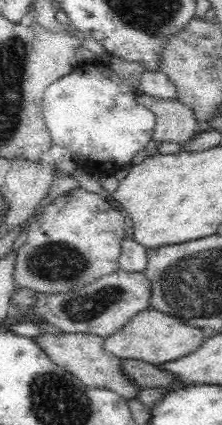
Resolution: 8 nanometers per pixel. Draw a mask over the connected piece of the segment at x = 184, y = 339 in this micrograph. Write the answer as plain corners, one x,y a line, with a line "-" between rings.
148,308
135,315
117,332
103,338
103,348
118,359
137,359
148,364
160,365
190,355
204,339
200,328
190,327
171,315

